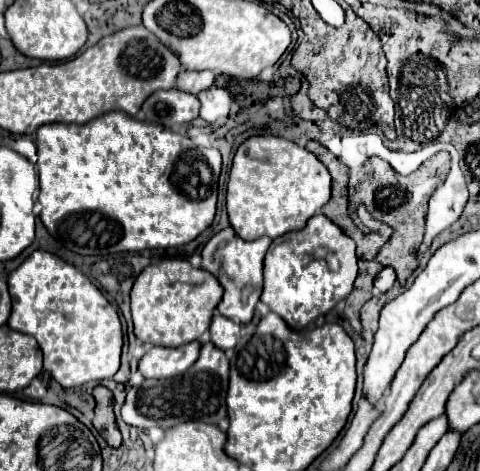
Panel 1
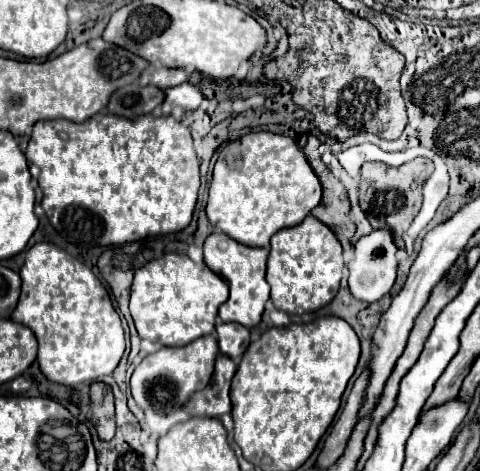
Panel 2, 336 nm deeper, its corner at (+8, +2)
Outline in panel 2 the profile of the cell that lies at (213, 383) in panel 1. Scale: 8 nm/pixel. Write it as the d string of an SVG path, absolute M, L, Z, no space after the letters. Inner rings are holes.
M228 356L216 358L216 370L212 376L212 382L196 392L196 396L190 398L186 408L192 416L210 416L220 418L222 414L230 412L230 380L236 372L236 362Z

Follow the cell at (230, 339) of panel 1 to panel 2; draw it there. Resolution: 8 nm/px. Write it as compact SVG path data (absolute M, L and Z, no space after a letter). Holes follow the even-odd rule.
M222 322L216 326L216 332L218 332L218 346L220 346L220 352L230 356L230 358L240 358L248 344L250 344L250 330L244 328L242 324L228 324L228 322Z

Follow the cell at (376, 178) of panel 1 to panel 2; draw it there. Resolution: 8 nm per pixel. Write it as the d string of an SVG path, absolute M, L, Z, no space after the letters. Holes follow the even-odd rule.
M416 158L410 160L398 168L392 168L382 162L366 162L362 166L362 182L360 182L360 206L366 210L366 216L372 224L372 228L390 228L394 234L394 242L402 246L402 234L408 230L414 216L420 212L422 206L422 186L428 180L428 176L434 172L434 164L428 158ZM372 190L372 192L368 192ZM378 194L378 204L376 196ZM378 210L378 212L376 212ZM376 218L380 222L376 222Z

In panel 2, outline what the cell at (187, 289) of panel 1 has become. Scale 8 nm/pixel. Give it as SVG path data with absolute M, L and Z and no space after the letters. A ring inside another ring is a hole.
M164 254L160 258L150 260L144 264L132 284L132 298L130 298L130 314L134 318L136 330L140 338L160 342L162 346L186 346L196 338L208 336L214 332L218 308L228 300L228 284L216 276L206 264L196 264L184 254Z

